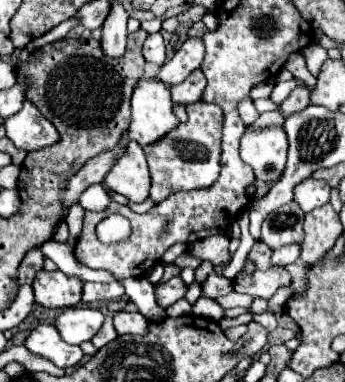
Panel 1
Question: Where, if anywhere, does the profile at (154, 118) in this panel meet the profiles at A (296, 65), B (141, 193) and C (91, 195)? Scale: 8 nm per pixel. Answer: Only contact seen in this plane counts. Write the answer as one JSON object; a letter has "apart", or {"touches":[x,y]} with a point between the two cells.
{"A":"apart","B":{"touches":[136,143]},"C":"apart"}

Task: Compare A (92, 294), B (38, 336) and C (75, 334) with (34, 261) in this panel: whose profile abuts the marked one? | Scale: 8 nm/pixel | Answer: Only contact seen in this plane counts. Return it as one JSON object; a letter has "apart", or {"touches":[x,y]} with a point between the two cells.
{"A":"apart","B":"apart","C":"apart"}

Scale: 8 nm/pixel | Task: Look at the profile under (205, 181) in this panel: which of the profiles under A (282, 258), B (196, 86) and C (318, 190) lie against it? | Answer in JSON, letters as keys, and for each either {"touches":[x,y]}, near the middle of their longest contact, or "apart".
{"A":"apart","B":{"touches":[193,102]},"C":"apart"}

